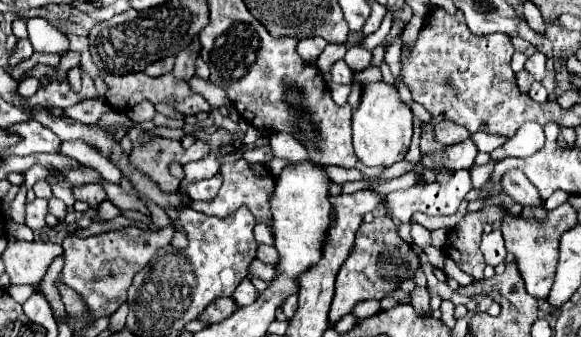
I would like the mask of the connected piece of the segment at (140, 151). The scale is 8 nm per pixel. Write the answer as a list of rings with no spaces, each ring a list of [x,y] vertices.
[[[140,127],[128,129],[128,137],[132,139],[132,145],[134,145],[130,163],[134,167],[138,167],[142,173],[150,175],[152,181],[156,181],[162,187],[162,191],[166,191],[166,193],[178,191],[178,179],[174,179],[168,171],[170,163],[174,163],[174,161],[188,163],[188,161],[194,161],[194,159],[210,153],[208,143],[204,143],[204,141],[196,141],[190,149],[184,149],[178,141],[162,139],[162,137],[142,143],[140,137],[144,133],[146,131]]]

